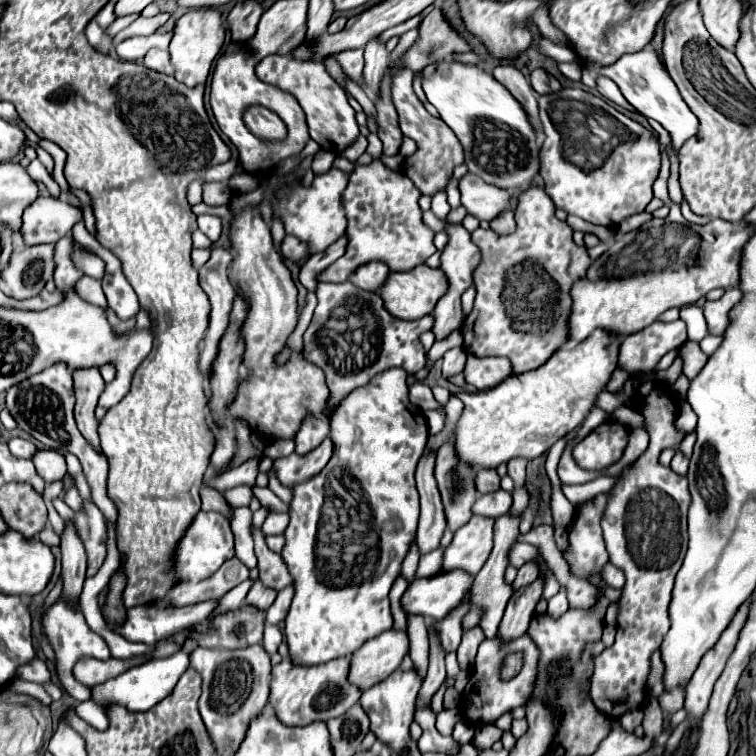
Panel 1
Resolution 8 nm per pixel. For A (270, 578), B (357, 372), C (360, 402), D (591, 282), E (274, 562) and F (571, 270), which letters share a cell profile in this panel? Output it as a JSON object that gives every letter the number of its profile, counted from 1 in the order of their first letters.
{"A":1,"B":2,"C":3,"D":4,"E":1,"F":5}

